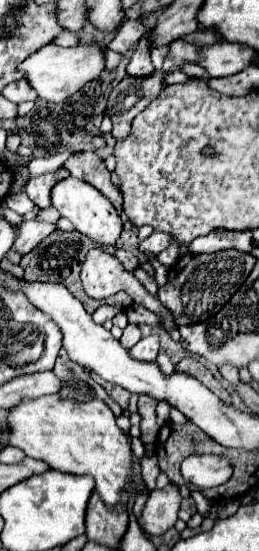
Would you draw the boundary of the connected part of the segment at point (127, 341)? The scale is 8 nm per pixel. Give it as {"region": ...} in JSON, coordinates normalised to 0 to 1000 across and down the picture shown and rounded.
{"region":[[[498,586],[498,590],[483,593],[483,601],[475,601],[475,612],[467,612],[459,619],[467,619],[467,626],[475,626],[475,630],[506,633],[537,615],[544,615],[544,601],[537,601],[537,593]]]}

